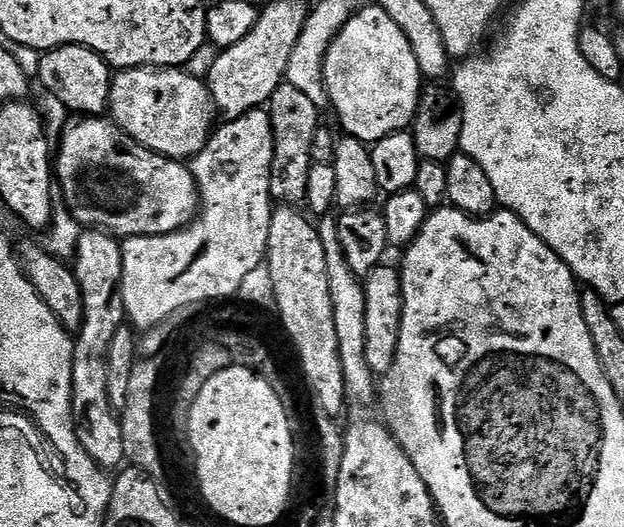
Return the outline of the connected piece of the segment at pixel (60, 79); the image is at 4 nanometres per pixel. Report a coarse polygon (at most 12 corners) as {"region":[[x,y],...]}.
{"region":[[86,46],[40,58],[46,92],[77,116],[108,111],[114,71]]}

